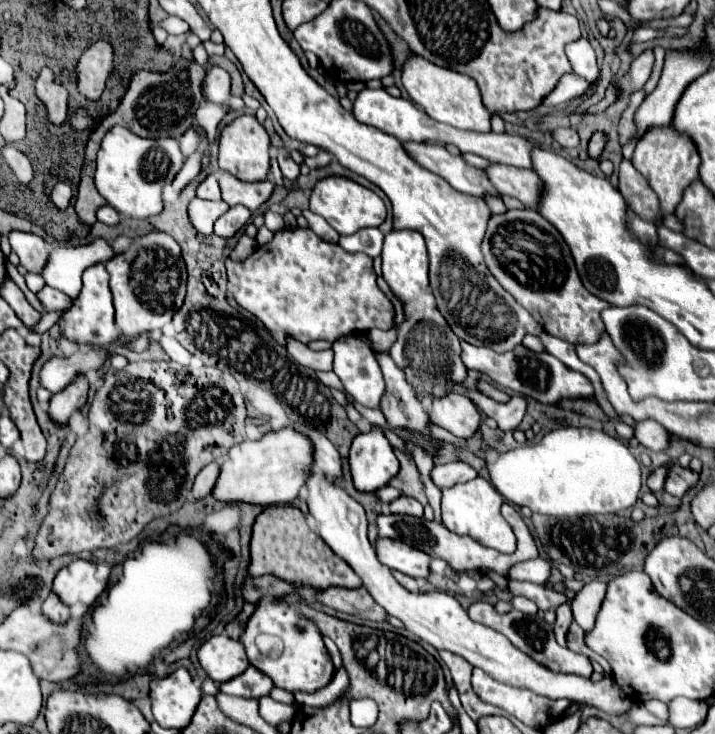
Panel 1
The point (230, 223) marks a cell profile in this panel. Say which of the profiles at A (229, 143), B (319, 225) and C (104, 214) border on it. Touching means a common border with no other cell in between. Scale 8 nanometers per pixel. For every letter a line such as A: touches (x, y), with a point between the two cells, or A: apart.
A: apart
B: apart
C: apart

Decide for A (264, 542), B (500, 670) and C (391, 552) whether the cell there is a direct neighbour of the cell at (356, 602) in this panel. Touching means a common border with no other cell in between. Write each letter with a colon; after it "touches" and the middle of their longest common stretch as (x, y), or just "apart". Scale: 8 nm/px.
A: touches (338, 587)
B: touches (374, 600)
C: apart

